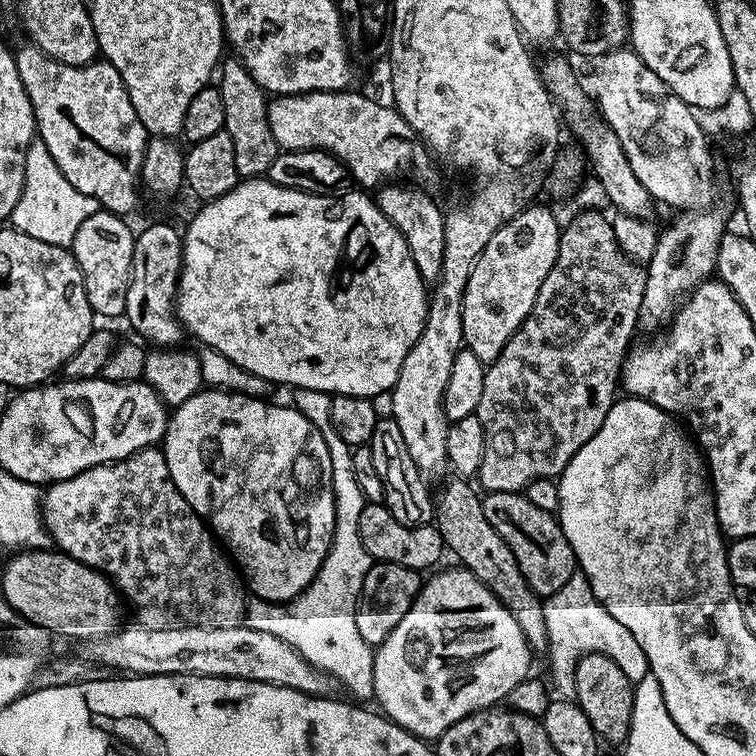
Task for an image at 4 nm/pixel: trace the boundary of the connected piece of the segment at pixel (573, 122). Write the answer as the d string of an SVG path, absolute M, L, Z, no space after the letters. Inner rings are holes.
M548 56L539 65L540 77L544 79L544 84L548 88L553 101L562 109L563 119L572 127L574 135L580 139L588 154L588 160L592 163L591 175L596 177L602 184L608 195L609 205L622 216L634 216L637 218L648 218L653 214L652 207L654 201L652 195L638 182L638 177L634 175L634 170L630 170L630 162L622 150L622 142L618 142L618 134L614 134L612 127L598 115L594 107L594 100L591 95L584 93L584 88L580 85L580 80L576 77L576 72L572 69L572 64L564 56Z

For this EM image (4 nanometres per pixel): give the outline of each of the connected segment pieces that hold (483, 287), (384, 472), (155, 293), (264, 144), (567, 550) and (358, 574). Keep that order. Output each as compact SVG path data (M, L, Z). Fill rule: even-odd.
M535 204L521 208L513 220L506 222L494 234L494 238L486 242L486 250L482 250L474 266L474 274L470 274L466 294L462 298L463 347L477 355L486 366L494 363L500 357L506 342L510 342L518 326L522 326L522 322L534 306L534 298L538 298L538 290L542 290L542 282L546 282L546 274L550 274L558 258L562 225L557 220L557 213L552 208L550 210L543 208L540 204Z
M377 419L370 447L374 454L374 470L378 470L378 478L382 478L383 503L390 510L390 514L394 514L398 522L411 528L432 524L434 500L431 495L428 497L428 488L424 485L427 484L425 477L414 466L414 458L410 458L402 442L402 430L398 430L398 422L394 419Z
M152 224L149 228L139 229L136 232L132 277L130 278L130 290L126 290L124 316L129 326L141 336L137 336L141 341L152 346L159 346L161 349L171 349L179 345L179 340L185 339L186 336L183 327L178 326L176 318L176 288L180 285L182 265L184 265L184 242L179 231L175 232L168 224Z
M238 58L231 59L223 61L222 71L219 73L220 81L218 81L222 106L226 106L224 131L230 134L230 142L234 142L234 166L238 166L238 174L242 178L260 178L268 173L274 158L281 151L274 138L274 130L270 128L269 97L263 85L254 82L244 63Z
M490 492L483 497L484 513L498 530L498 534L514 550L514 558L526 578L526 582L536 591L537 596L553 596L566 582L570 582L573 572L577 571L576 555L566 542L566 534L560 528L560 521L546 510L538 510L527 495L518 492Z
M297 388L292 396L293 407L317 426L322 438L326 438L326 450L330 450L334 498L332 544L316 576L293 600L273 602L249 599L246 604L246 624L254 630L266 630L266 634L274 634L274 638L282 638L282 642L294 646L294 650L298 650L298 654L302 654L310 666L333 676L345 693L353 692L357 701L368 702L364 700L371 701L376 695L374 648L364 641L362 634L358 634L356 621L356 604L360 600L362 582L374 563L358 534L358 518L362 518L366 501L362 490L358 490L358 478L354 478L353 449L339 438L338 430L334 430L330 422L331 395L309 388Z

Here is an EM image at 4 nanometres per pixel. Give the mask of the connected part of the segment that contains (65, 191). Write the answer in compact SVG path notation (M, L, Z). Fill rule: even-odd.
M38 139L26 150L26 170L22 194L14 206L10 217L11 227L22 234L30 234L30 238L38 238L38 242L50 242L50 246L71 249L74 234L78 234L82 222L90 218L90 214L101 211L101 206L90 194L82 194L82 190L74 190L70 182L66 182L66 174L58 170L58 162L50 158L50 150Z

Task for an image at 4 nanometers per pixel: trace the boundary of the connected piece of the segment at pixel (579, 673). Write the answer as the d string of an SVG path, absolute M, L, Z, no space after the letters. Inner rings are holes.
M591 652L586 654L578 663L574 670L572 679L575 703L580 705L580 709L590 718L590 726L594 726L597 737L608 744L623 745L628 738L630 730L630 718L634 710L634 698L632 689L634 682L622 674L618 662L614 662L606 654Z

